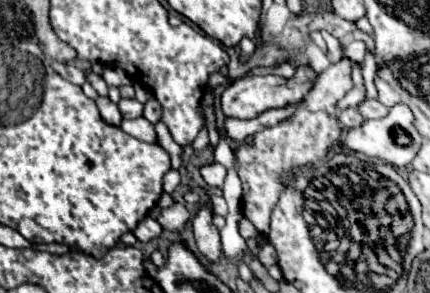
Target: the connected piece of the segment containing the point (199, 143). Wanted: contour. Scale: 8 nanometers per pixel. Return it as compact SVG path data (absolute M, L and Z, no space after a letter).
M200 106L200 112L202 112L202 120L204 120L204 126L202 126L202 132L196 136L196 140L192 142L192 148L194 150L202 150L208 146L208 128L206 128L206 118L204 118L204 108Z

